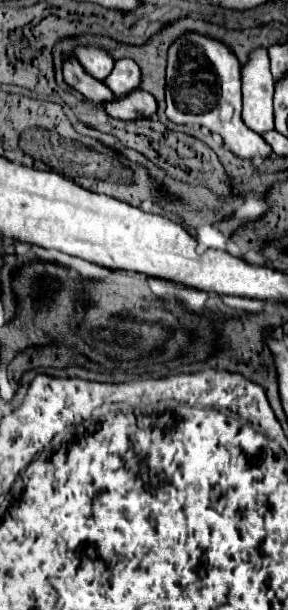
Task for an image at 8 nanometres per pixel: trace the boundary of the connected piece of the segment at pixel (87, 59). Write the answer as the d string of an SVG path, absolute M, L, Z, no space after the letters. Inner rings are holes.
M78 46L76 56L78 56L78 62L82 64L84 72L92 74L92 78L102 80L102 82L106 80L108 72L112 72L112 68L114 68L112 56L106 50L100 50L100 48L82 48L82 46Z

